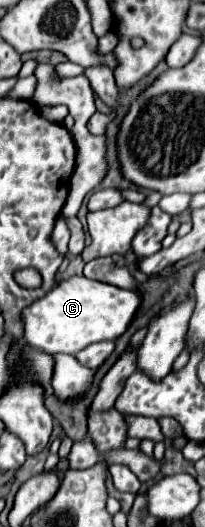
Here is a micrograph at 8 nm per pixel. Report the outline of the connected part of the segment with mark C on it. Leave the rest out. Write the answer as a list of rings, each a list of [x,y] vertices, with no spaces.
[[[72,276],[58,282],[44,298],[24,310],[24,340],[46,354],[76,354],[94,342],[116,340],[122,336],[138,308],[140,296],[132,290],[90,280],[86,276]]]

